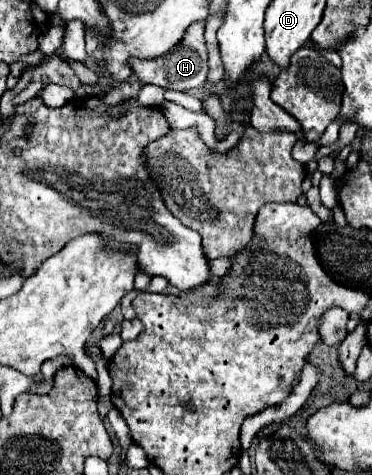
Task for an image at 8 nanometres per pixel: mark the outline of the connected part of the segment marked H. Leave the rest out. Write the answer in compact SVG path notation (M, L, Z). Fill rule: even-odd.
M197 20L195 24L191 24L191 28L187 28L183 40L175 48L171 48L171 52L157 56L157 60L139 60L131 56L133 72L143 84L155 84L161 88L171 88L171 90L181 90L181 92L199 88L207 80L207 72L209 72L207 48L199 48L199 44L203 42L203 30L205 30L205 22Z

